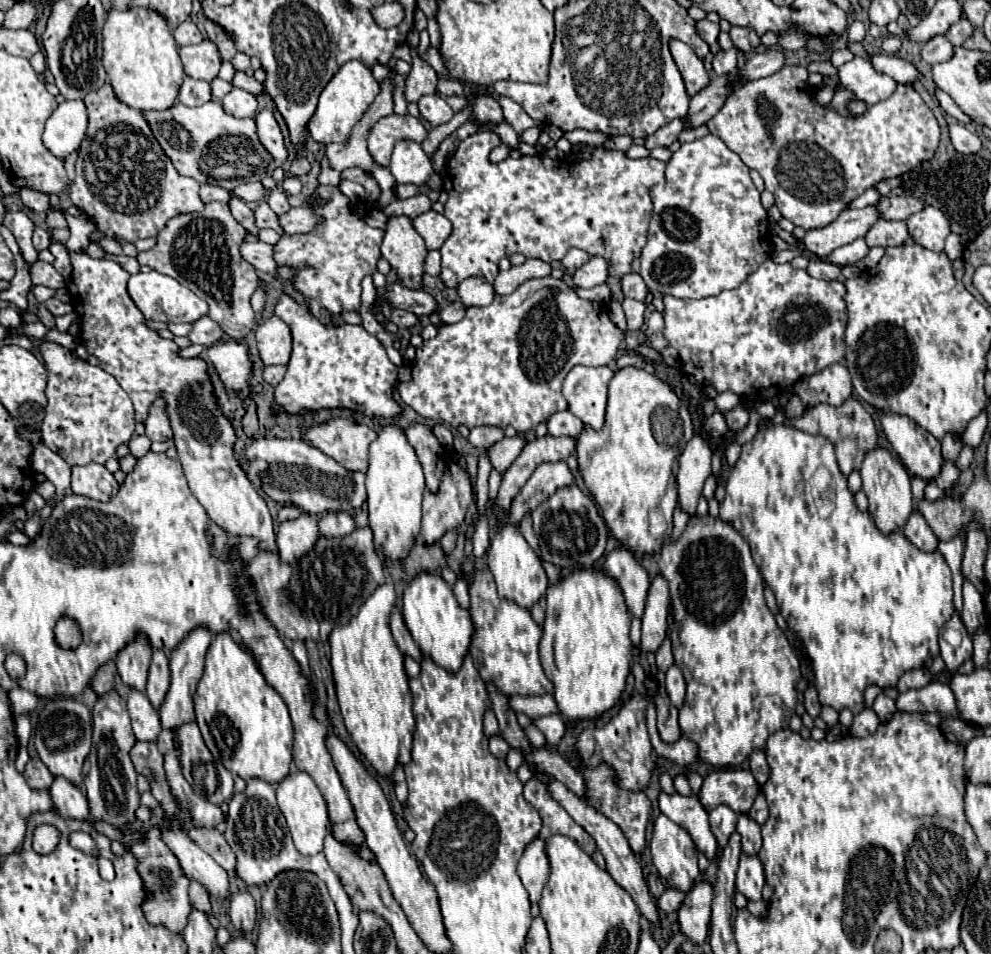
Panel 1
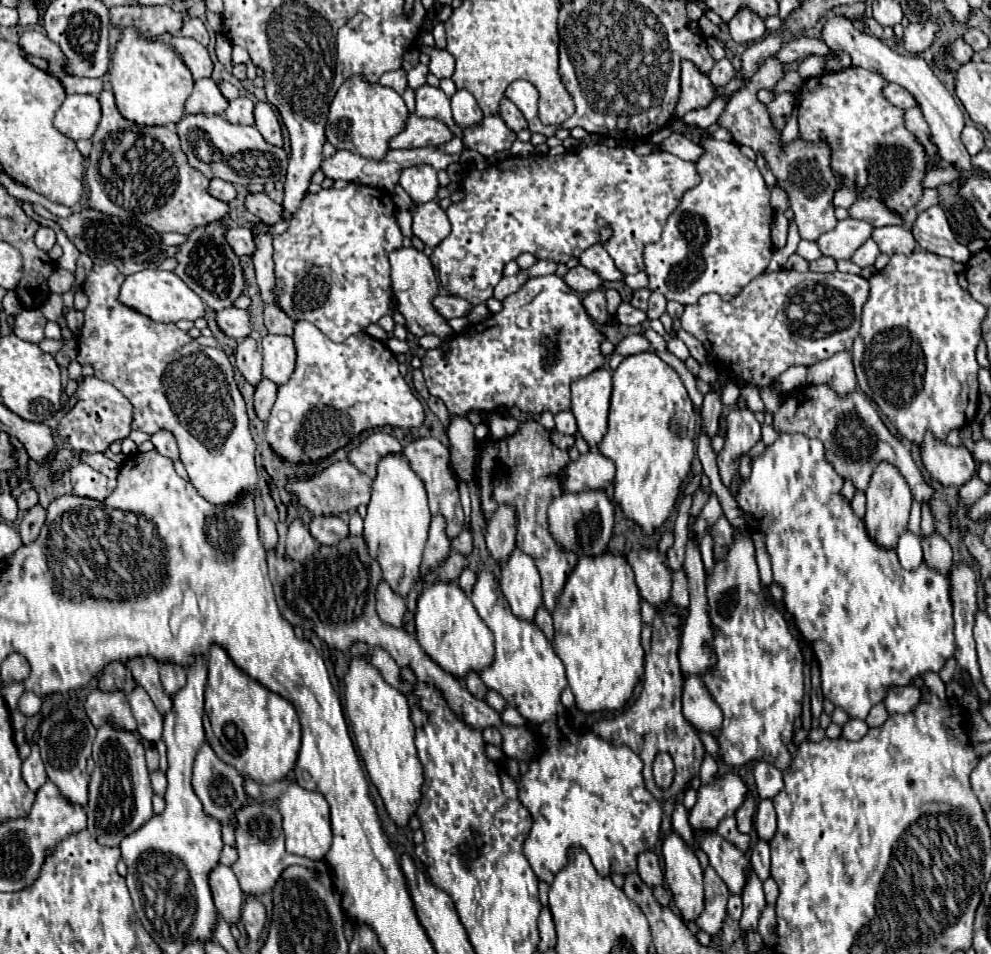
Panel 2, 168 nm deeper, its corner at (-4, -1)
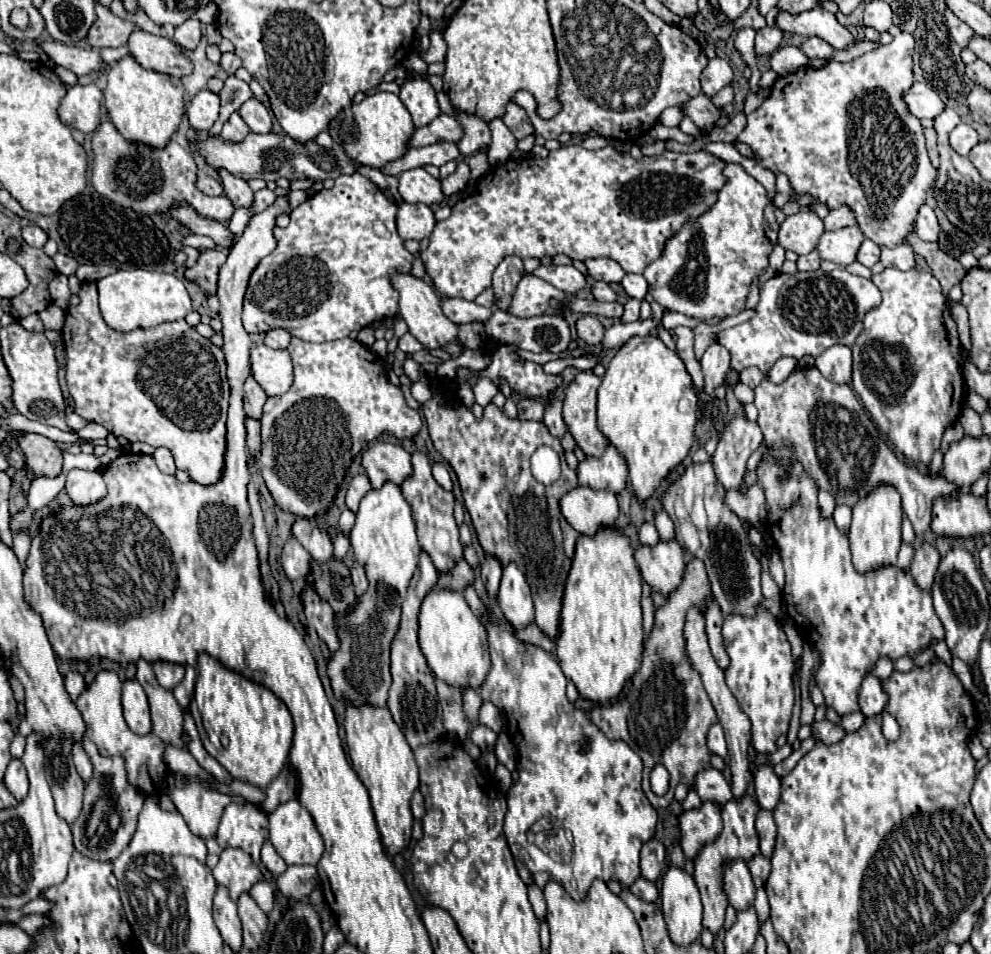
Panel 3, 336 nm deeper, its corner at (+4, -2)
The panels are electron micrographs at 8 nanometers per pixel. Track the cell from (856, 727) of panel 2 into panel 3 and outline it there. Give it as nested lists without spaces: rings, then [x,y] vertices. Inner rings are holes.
[[[821,720],[821,722],[813,722],[813,738],[821,740],[823,744],[835,744],[837,740],[841,740],[845,736],[843,728],[839,724],[833,724],[829,720]]]

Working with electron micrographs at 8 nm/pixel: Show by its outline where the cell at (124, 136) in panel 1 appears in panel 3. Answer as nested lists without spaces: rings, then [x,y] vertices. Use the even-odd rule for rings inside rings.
[[[103,122],[95,130],[93,152],[95,164],[91,180],[95,190],[125,208],[133,208],[135,212],[145,214],[165,214],[165,208],[169,208],[169,204],[177,204],[177,200],[189,200],[189,204],[193,204],[201,216],[213,218],[217,222],[229,220],[235,212],[235,206],[227,196],[213,198],[195,188],[197,166],[193,162],[193,154],[189,148],[179,146],[175,140],[171,140],[163,150],[149,148],[145,144],[129,144],[111,122]]]

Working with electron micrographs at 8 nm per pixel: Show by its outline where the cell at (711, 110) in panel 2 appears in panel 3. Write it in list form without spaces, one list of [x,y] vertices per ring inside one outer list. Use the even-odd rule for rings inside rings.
[[[725,86],[725,88],[723,88],[717,96],[713,96],[711,100],[713,100],[713,104],[715,104],[717,108],[723,108],[725,104],[733,102],[733,86]]]

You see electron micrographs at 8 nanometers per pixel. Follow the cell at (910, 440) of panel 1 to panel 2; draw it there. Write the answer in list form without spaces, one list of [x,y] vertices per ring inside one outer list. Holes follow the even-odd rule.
[[[931,431],[925,433],[925,439],[919,445],[919,453],[929,477],[943,487],[959,487],[975,473],[975,461],[971,465],[973,457],[967,447],[951,447],[945,441],[935,439]]]

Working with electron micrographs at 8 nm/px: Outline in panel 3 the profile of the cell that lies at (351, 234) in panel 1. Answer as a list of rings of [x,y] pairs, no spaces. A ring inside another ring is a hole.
[[[353,172],[353,174],[341,174],[337,176],[335,180],[335,186],[331,190],[321,190],[317,194],[313,194],[311,198],[307,198],[303,204],[299,204],[293,212],[291,212],[291,222],[287,228],[279,228],[275,226],[273,232],[279,240],[277,248],[261,258],[261,262],[257,264],[257,268],[253,270],[251,278],[249,278],[249,286],[247,286],[247,292],[245,292],[245,306],[243,306],[243,324],[245,324],[245,330],[249,334],[265,334],[269,330],[275,330],[275,328],[283,328],[287,330],[293,338],[301,338],[301,340],[307,340],[307,342],[329,342],[329,340],[341,340],[341,338],[347,338],[351,336],[353,332],[359,332],[361,328],[365,326],[371,326],[373,322],[381,322],[385,318],[393,318],[397,314],[397,300],[399,300],[399,294],[397,290],[393,288],[391,284],[391,276],[393,274],[409,274],[411,272],[411,266],[413,266],[413,256],[411,252],[405,248],[403,240],[399,238],[397,234],[397,226],[395,226],[395,214],[397,214],[397,206],[387,200],[387,196],[379,190],[377,184],[373,184],[369,178],[361,176],[359,172]],[[375,222],[381,222],[385,228],[373,228]]]

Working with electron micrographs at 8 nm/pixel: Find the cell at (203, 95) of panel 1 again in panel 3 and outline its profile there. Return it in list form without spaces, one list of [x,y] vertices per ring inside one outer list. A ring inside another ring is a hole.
[[[201,90],[189,104],[187,108],[189,114],[189,122],[191,126],[205,134],[209,132],[209,128],[215,124],[215,120],[219,118],[219,96],[213,94],[211,90]]]

